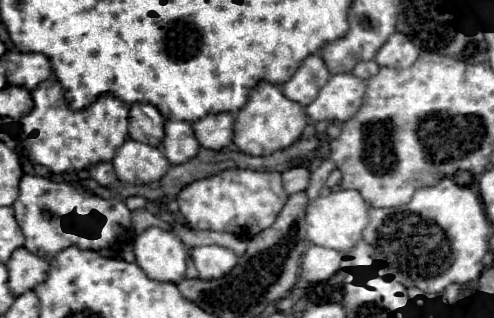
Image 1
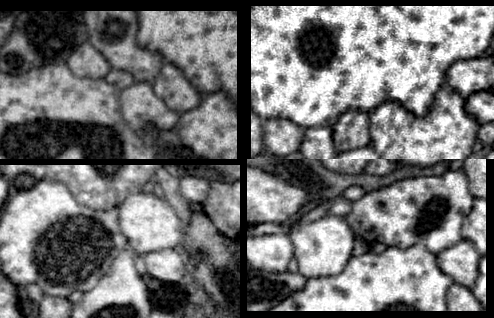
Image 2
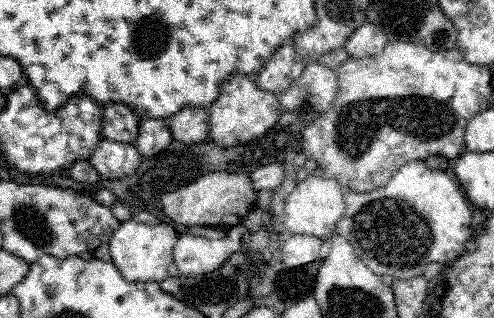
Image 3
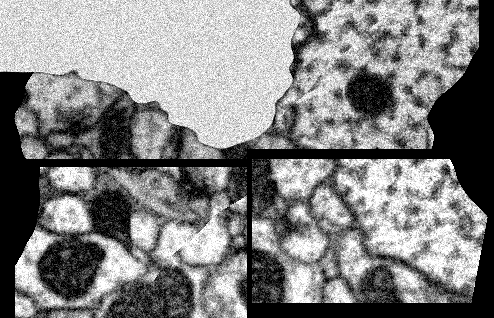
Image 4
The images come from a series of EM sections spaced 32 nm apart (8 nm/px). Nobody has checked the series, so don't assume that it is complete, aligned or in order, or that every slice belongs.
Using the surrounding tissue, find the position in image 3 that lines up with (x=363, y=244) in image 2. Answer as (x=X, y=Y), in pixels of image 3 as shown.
(x=101, y=251)

